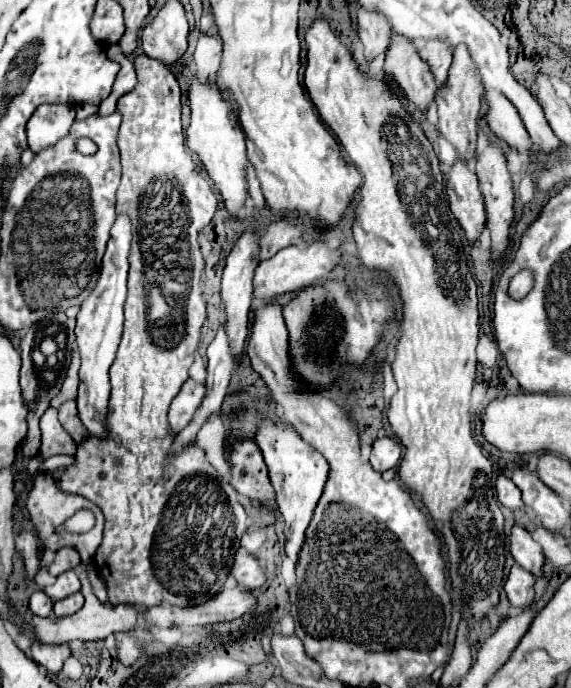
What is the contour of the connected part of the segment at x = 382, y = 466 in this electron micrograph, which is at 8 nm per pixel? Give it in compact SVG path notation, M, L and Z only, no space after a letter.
M383 436L373 442L373 452L371 452L371 466L377 472L385 472L389 468L395 468L401 460L401 444L395 438Z

